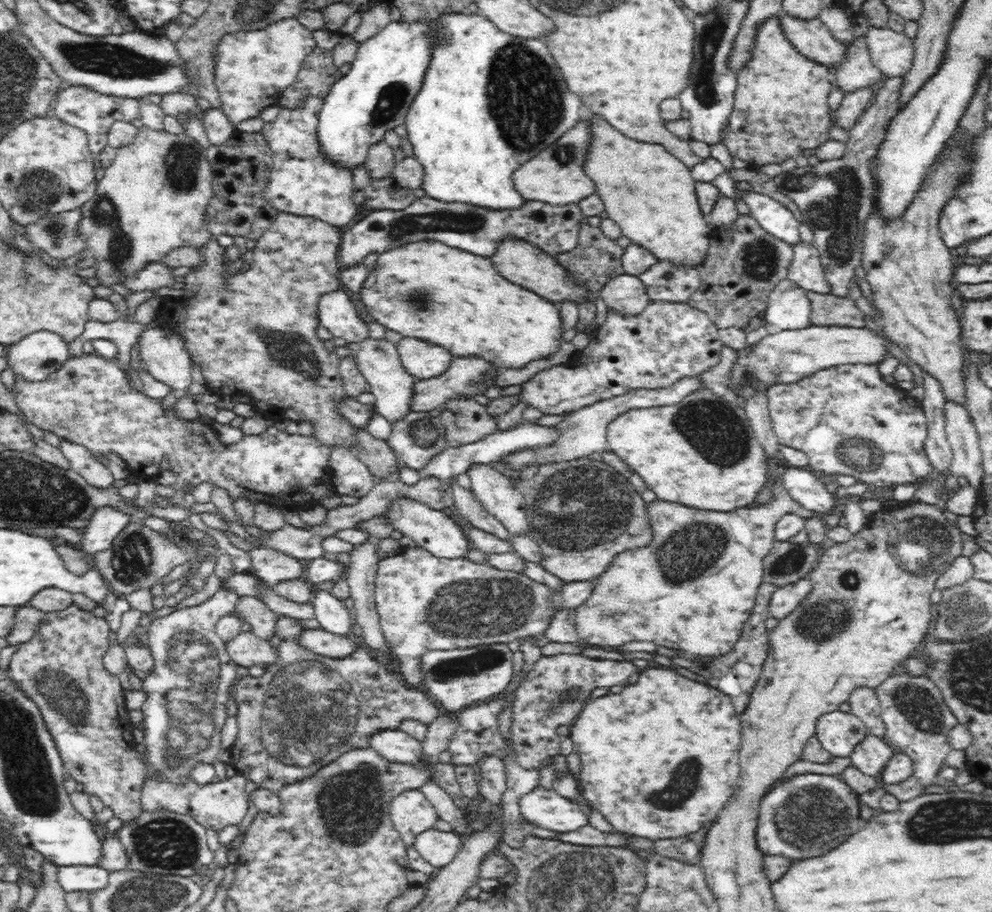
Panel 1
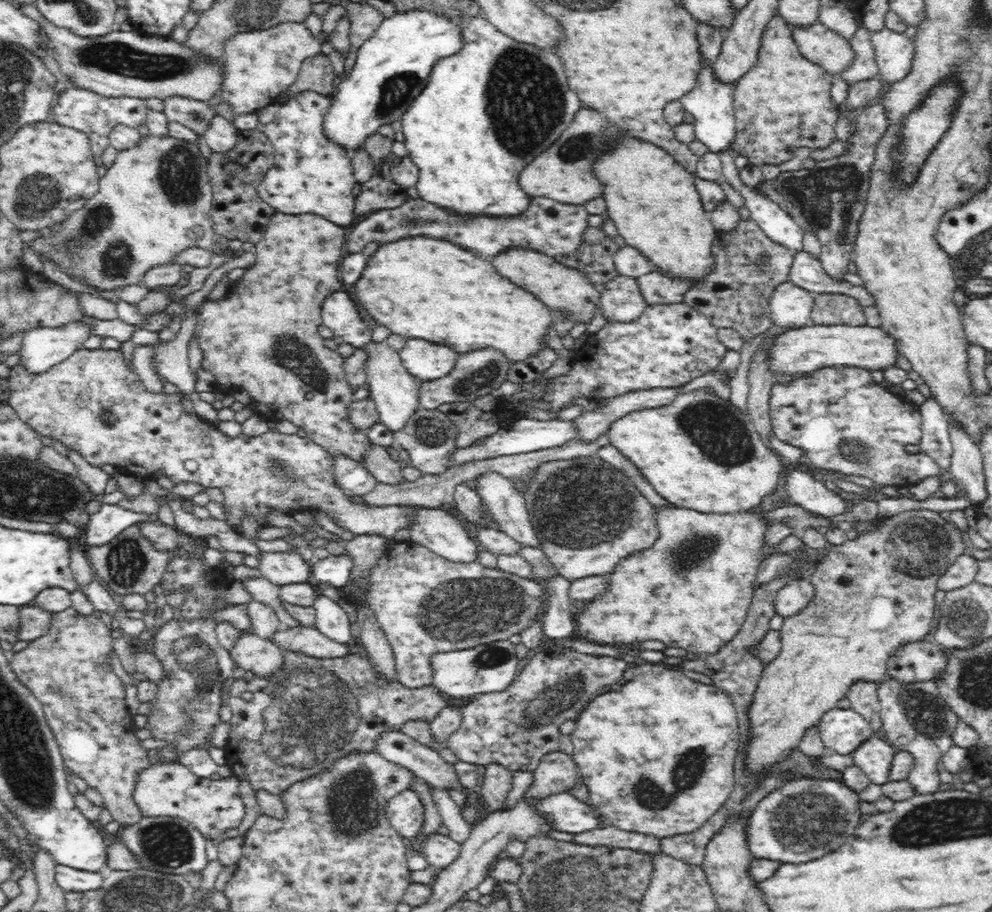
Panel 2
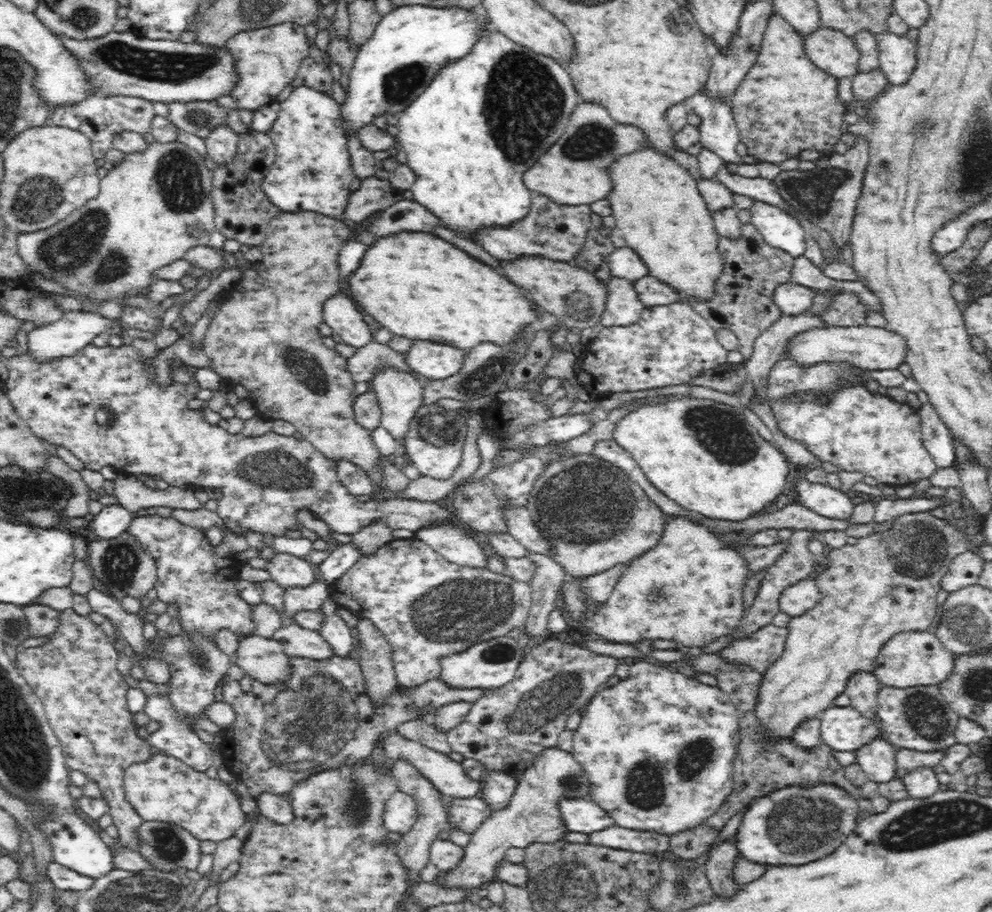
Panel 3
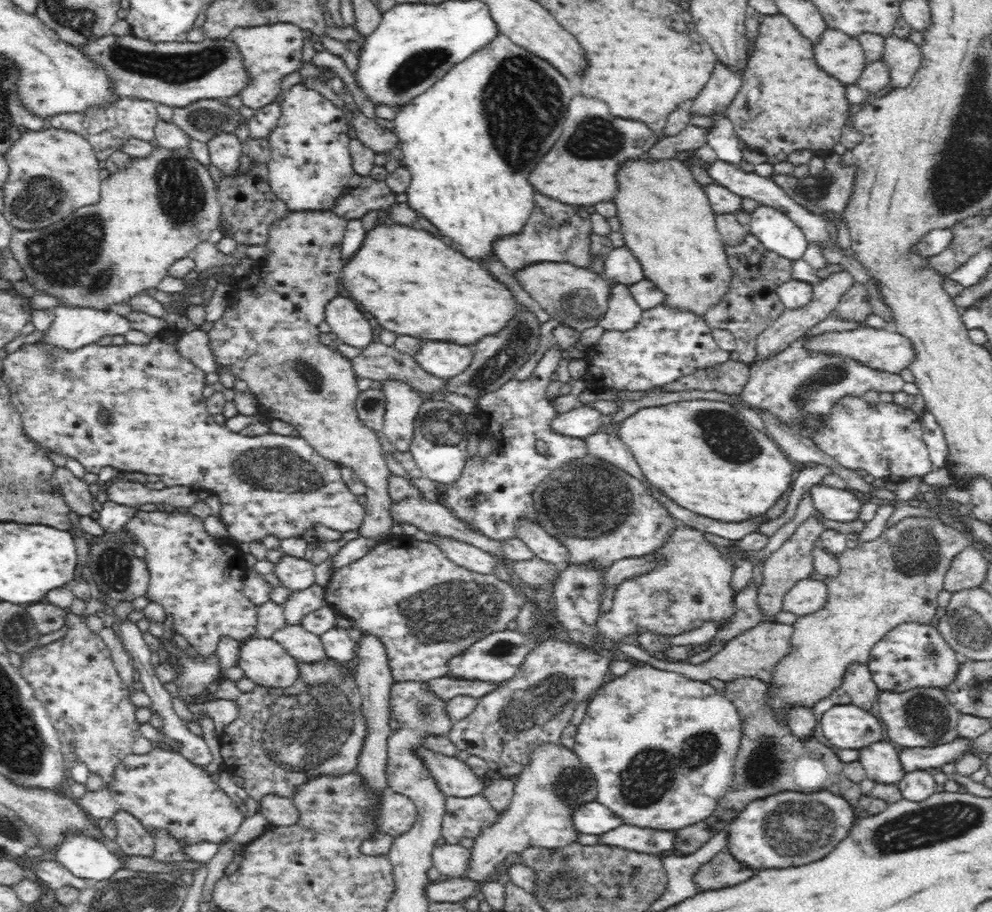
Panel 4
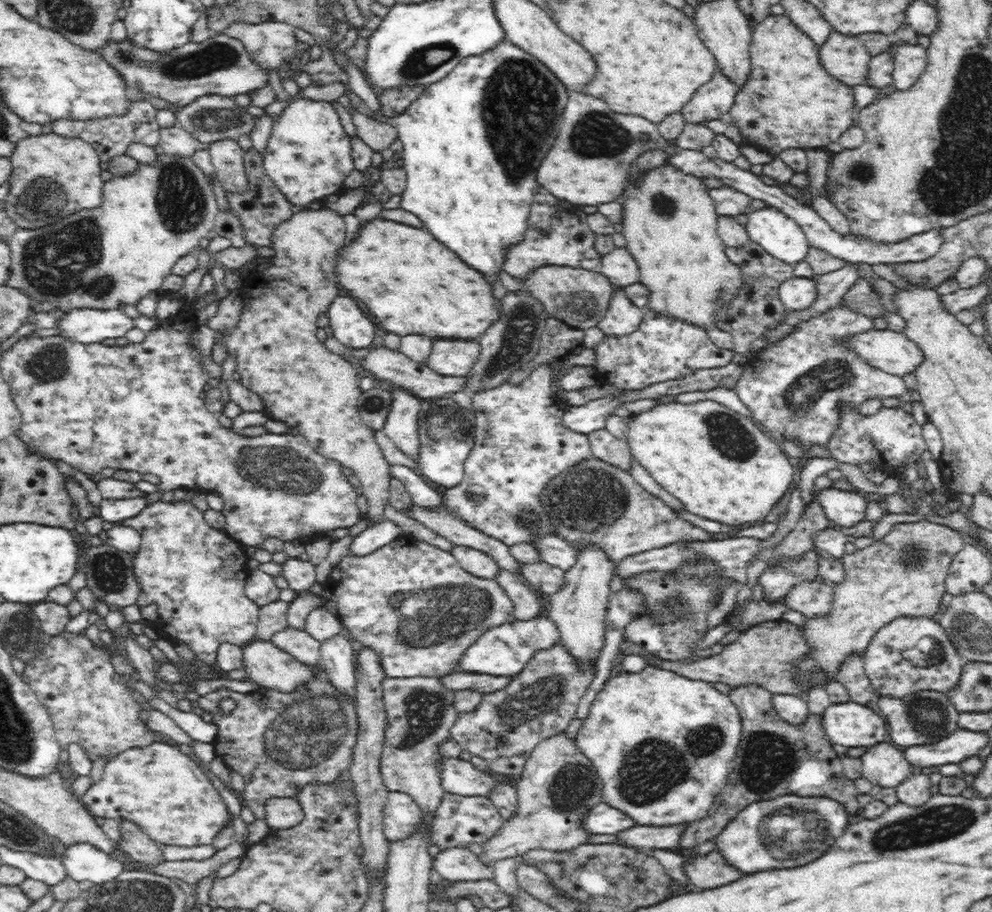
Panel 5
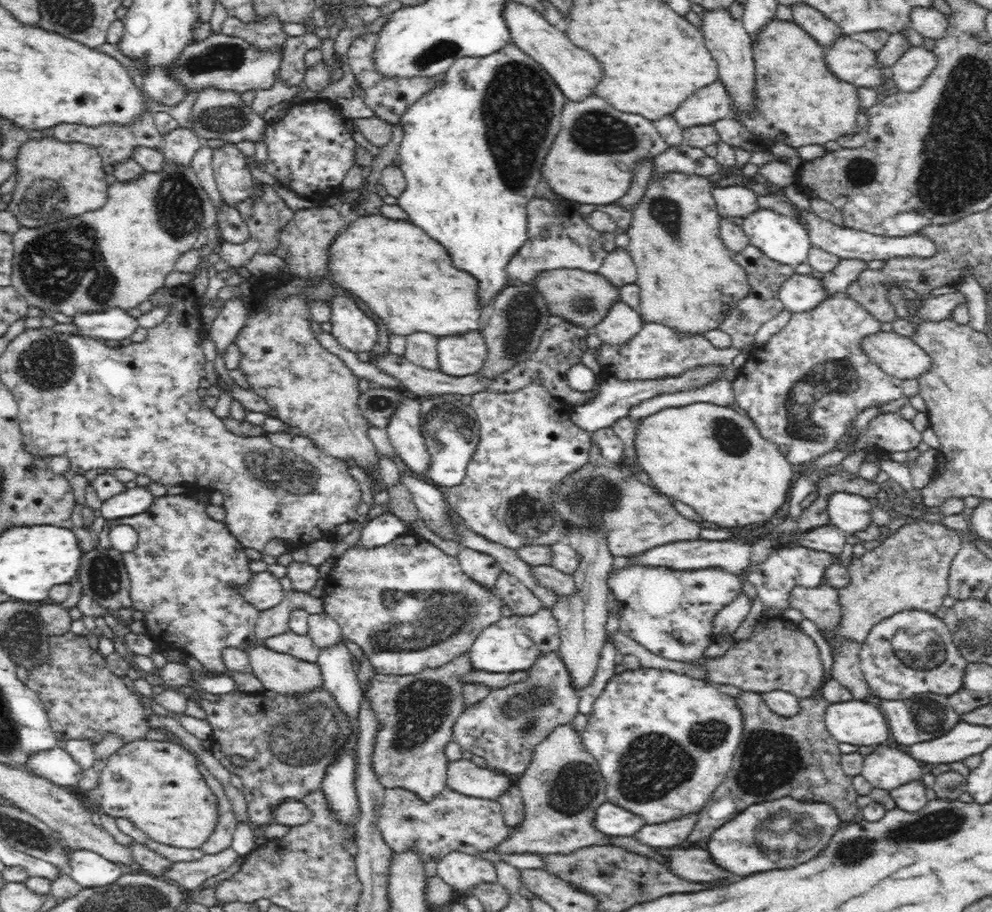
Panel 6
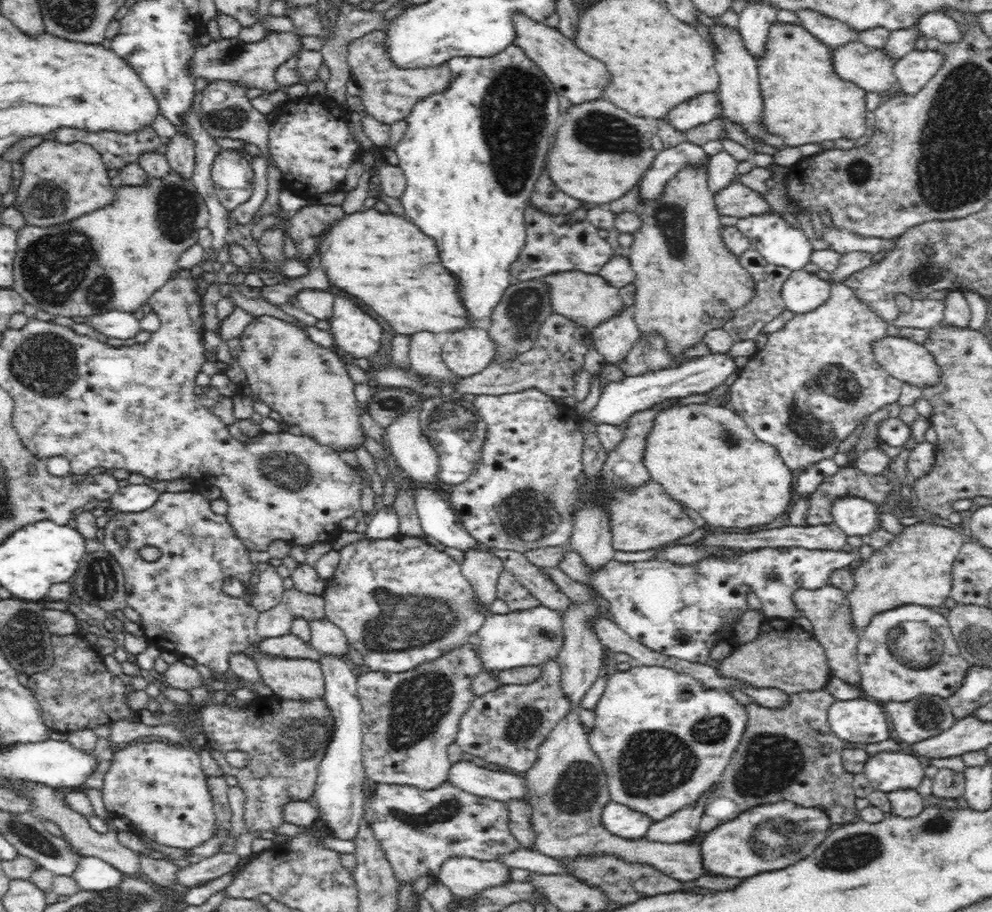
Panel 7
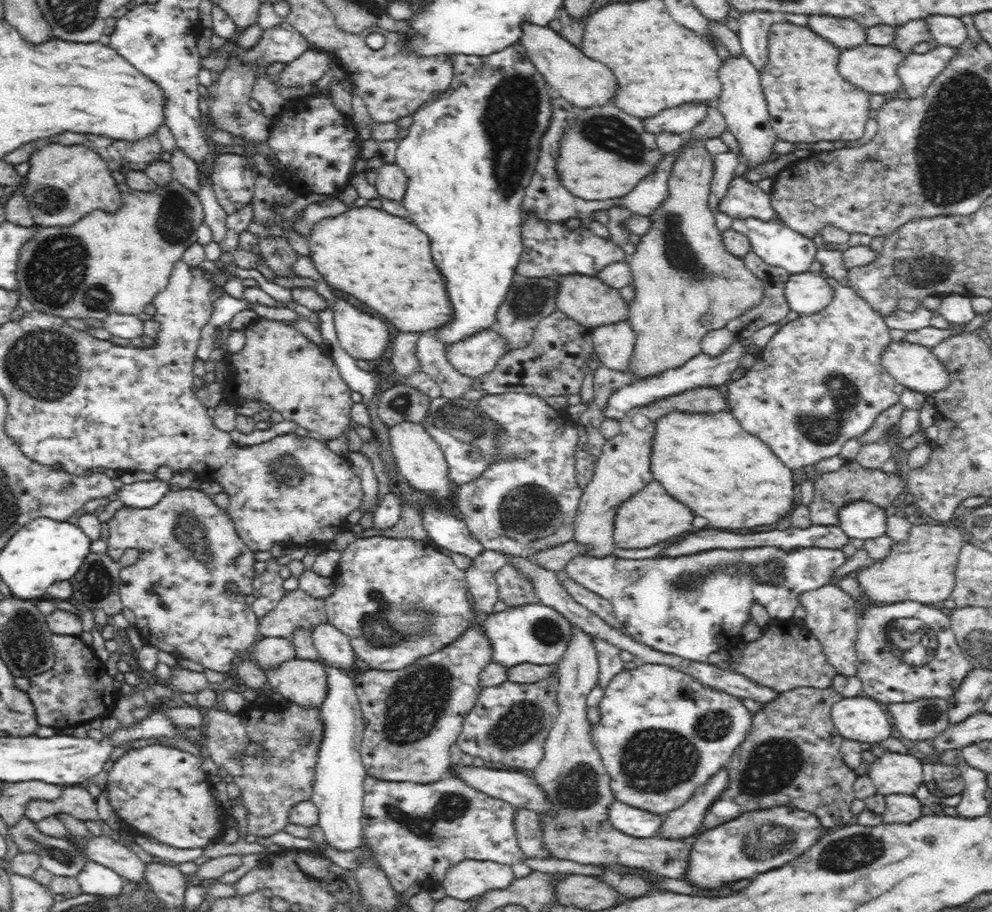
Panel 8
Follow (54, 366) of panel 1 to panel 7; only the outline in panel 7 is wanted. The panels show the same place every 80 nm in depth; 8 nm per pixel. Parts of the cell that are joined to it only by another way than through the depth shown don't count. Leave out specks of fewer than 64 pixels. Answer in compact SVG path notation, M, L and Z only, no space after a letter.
M114 309L104 312L104 314L90 315L84 318L84 322L98 334L106 338L118 338L126 340L134 338L135 334L141 329L140 320L135 318L132 313Z

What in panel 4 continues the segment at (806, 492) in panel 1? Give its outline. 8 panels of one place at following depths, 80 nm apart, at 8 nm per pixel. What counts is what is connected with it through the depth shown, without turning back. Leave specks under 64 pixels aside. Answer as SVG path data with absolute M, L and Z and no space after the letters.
M815 484L808 489L808 496L814 504L815 512L836 521L858 520L861 501L846 489Z

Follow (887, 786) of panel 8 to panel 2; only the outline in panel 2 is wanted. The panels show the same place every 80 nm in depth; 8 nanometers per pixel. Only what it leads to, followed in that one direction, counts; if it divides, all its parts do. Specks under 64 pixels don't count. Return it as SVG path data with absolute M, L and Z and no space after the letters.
M873 734L851 755L854 764L862 769L864 774L874 784L886 784L889 781L890 765L896 750L879 734Z

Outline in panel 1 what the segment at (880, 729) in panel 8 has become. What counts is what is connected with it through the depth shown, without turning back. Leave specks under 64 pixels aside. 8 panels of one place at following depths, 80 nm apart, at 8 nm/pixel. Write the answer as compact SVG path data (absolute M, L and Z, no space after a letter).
M840 710L818 717L815 727L819 745L835 758L849 758L862 738L868 736L862 722L851 712Z

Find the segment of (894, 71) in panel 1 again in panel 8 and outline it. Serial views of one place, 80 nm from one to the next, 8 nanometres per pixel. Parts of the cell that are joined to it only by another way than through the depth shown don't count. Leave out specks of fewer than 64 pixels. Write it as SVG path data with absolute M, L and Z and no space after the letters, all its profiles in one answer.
M940 45L924 54L908 53L897 66L903 95L910 99L921 97L955 55L955 50L956 47Z

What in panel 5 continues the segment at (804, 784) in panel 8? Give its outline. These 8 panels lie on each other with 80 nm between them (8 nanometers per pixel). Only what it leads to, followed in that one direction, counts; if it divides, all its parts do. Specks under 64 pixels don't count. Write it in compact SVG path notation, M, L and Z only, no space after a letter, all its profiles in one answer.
M756 683L731 687L727 695L739 710L743 729L742 739L735 754L734 770L730 772L730 780L726 788L715 799L716 808L712 808L704 820L698 821L698 830L696 830L696 822L685 825L678 846L690 850L707 840L714 839L743 808L753 802L776 798L783 794L798 793L798 786L792 786L792 771L798 768L798 762L804 759L817 759L828 767L829 778L826 778L826 782L822 782L822 786L806 786L799 793L831 796L844 803L853 818L859 816L860 792L850 780L843 776L841 756L827 741L820 715L811 713L804 726L792 726L774 709L773 693Z

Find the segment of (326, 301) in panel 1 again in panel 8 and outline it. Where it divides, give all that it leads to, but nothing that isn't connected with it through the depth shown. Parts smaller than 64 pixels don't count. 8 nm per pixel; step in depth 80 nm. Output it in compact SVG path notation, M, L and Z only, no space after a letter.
M342 298L334 300L332 306L333 323L337 332L340 346L356 360L366 360L369 363L380 358L390 344L388 327L382 319L378 319L366 312L360 311L356 306L349 304Z

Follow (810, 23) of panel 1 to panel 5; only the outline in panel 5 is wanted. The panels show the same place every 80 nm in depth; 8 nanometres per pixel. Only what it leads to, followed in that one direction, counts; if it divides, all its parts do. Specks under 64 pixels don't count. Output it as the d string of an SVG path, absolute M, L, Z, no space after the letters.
M833 30L818 47L824 70L848 86L864 85L871 56L861 41L852 35Z

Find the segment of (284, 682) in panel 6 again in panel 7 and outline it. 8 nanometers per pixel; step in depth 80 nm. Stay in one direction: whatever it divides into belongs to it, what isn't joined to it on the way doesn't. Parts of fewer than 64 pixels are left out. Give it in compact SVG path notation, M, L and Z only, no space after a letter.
M258 649L252 654L264 685L285 699L313 699L325 693L319 662L271 656Z

